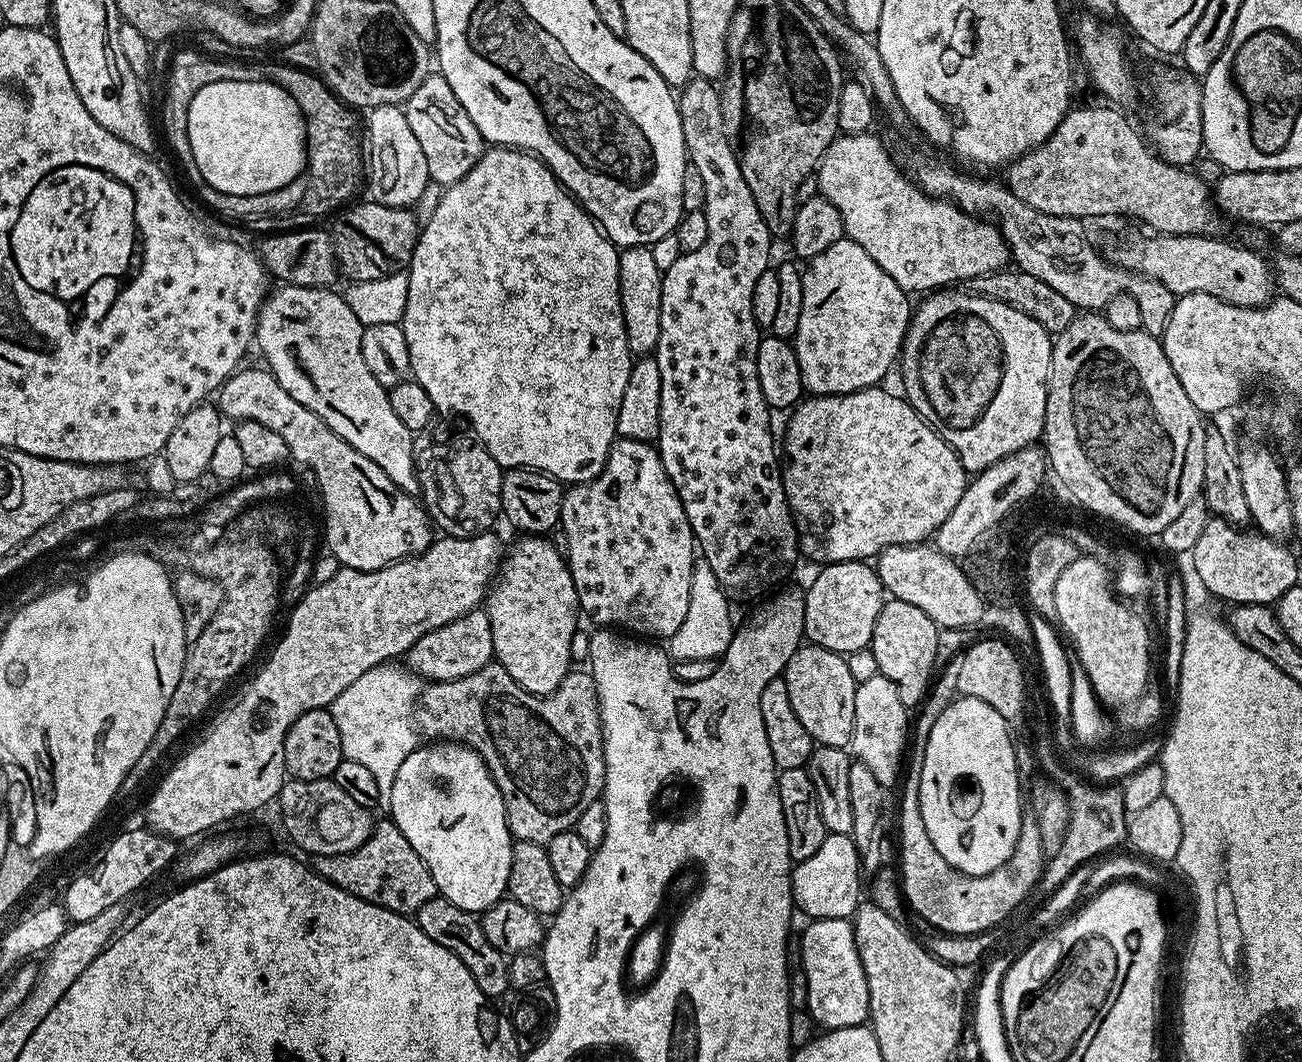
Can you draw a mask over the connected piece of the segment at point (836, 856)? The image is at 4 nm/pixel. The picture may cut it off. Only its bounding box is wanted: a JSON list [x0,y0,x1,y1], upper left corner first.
[792,832,862,920]

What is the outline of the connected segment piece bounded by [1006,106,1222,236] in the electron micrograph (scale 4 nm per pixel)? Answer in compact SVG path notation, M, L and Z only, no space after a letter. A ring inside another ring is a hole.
M1073 106L1068 109L1066 115L1062 118L1062 122L1058 122L1058 126L1054 130L1054 134L1050 134L1050 138L1046 138L1046 142L1042 142L1037 148L1027 152L1025 156L1020 156L1007 165L1006 185L1009 190L1018 196L1026 204L1033 207L1034 210L1041 211L1042 214L1060 215L1060 216L1077 216L1081 218L1089 218L1088 216L1137 216L1140 220L1145 220L1151 231L1156 234L1166 236L1216 236L1219 233L1220 220L1222 221L1222 213L1216 206L1213 189L1201 177L1195 175L1192 170L1179 164L1171 164L1163 160L1146 143L1145 137L1136 133L1136 128L1119 112L1119 107L1104 106L1108 108L1079 108Z

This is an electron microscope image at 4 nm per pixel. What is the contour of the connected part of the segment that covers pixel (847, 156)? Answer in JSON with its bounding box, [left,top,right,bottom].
[818,132,1009,294]

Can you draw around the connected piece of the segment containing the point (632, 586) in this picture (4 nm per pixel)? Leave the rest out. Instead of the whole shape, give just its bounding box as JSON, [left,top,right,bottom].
[559,439,698,638]

